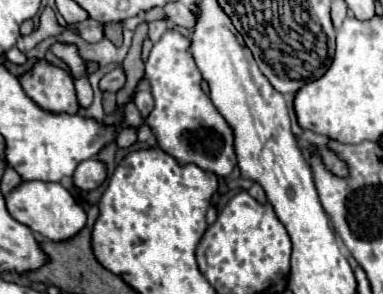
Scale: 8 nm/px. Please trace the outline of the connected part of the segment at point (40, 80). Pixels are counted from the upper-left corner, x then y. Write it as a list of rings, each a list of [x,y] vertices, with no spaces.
[[[37,60],[29,72],[19,76],[19,82],[25,94],[45,112],[75,114],[79,110],[69,72],[47,60]]]

